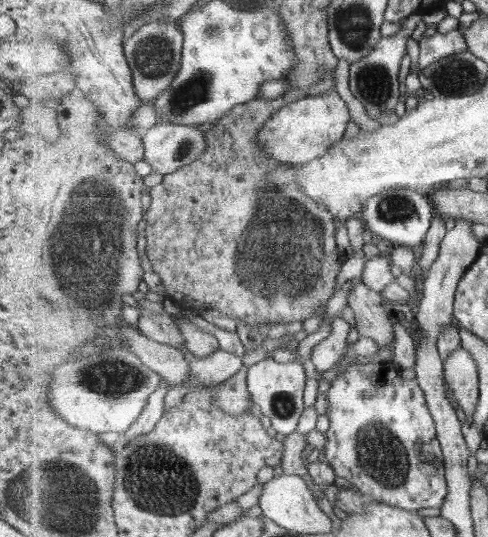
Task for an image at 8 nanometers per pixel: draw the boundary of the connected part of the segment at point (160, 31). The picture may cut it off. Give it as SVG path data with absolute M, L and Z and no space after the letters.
M154 20L153 23L140 27L124 42L125 56L133 70L133 84L143 102L158 99L169 90L182 67L185 36L176 23Z

